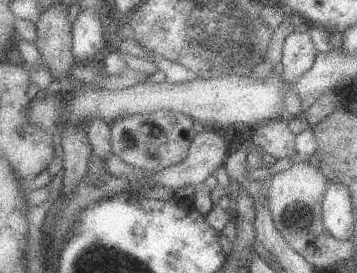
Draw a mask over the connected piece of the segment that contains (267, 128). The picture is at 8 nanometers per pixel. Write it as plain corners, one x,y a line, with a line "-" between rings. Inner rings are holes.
286,118
268,120
260,124
252,137
252,144
262,146
274,159
295,159
294,134
290,132

